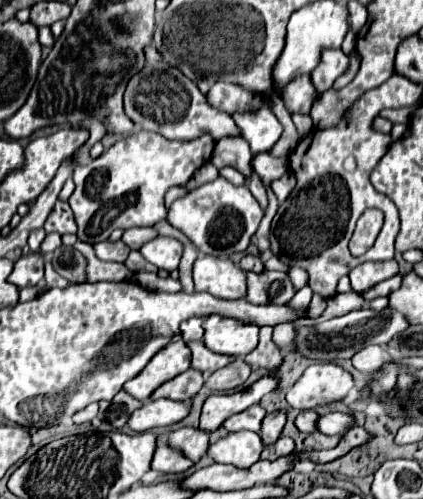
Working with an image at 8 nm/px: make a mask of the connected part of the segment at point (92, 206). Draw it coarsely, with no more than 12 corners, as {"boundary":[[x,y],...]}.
{"boundary":[[140,131],[76,165],[76,237],[156,225],[214,139]]}

